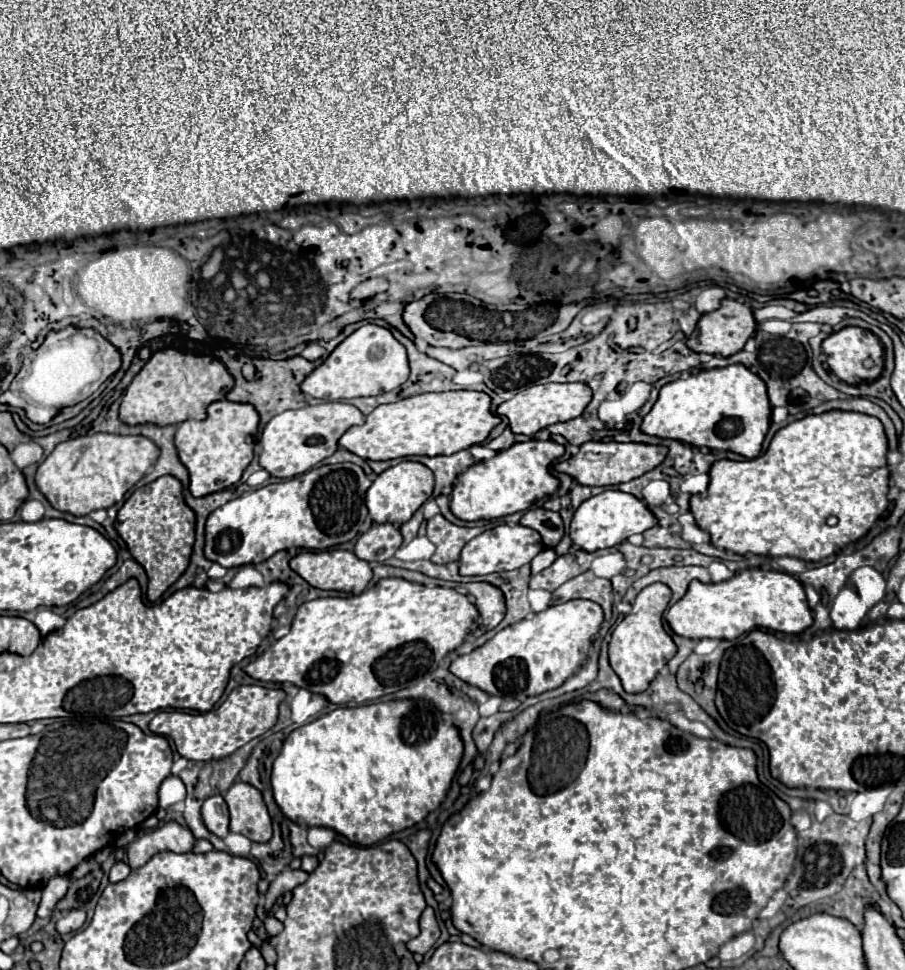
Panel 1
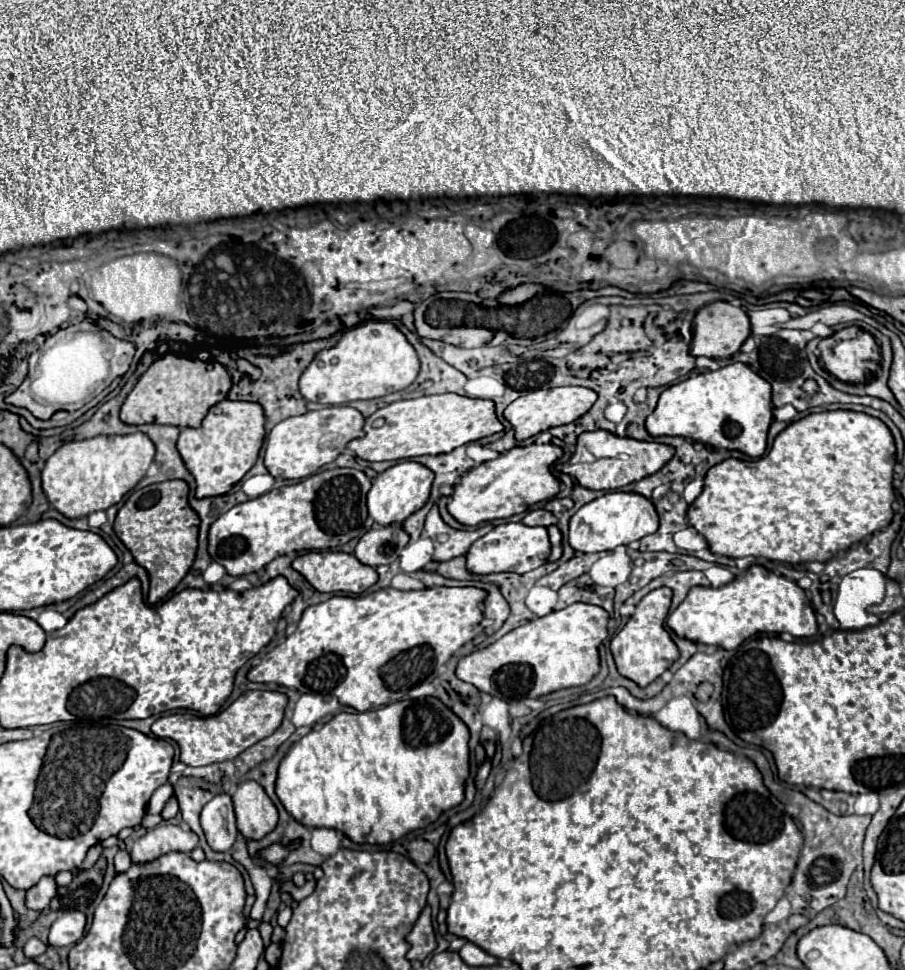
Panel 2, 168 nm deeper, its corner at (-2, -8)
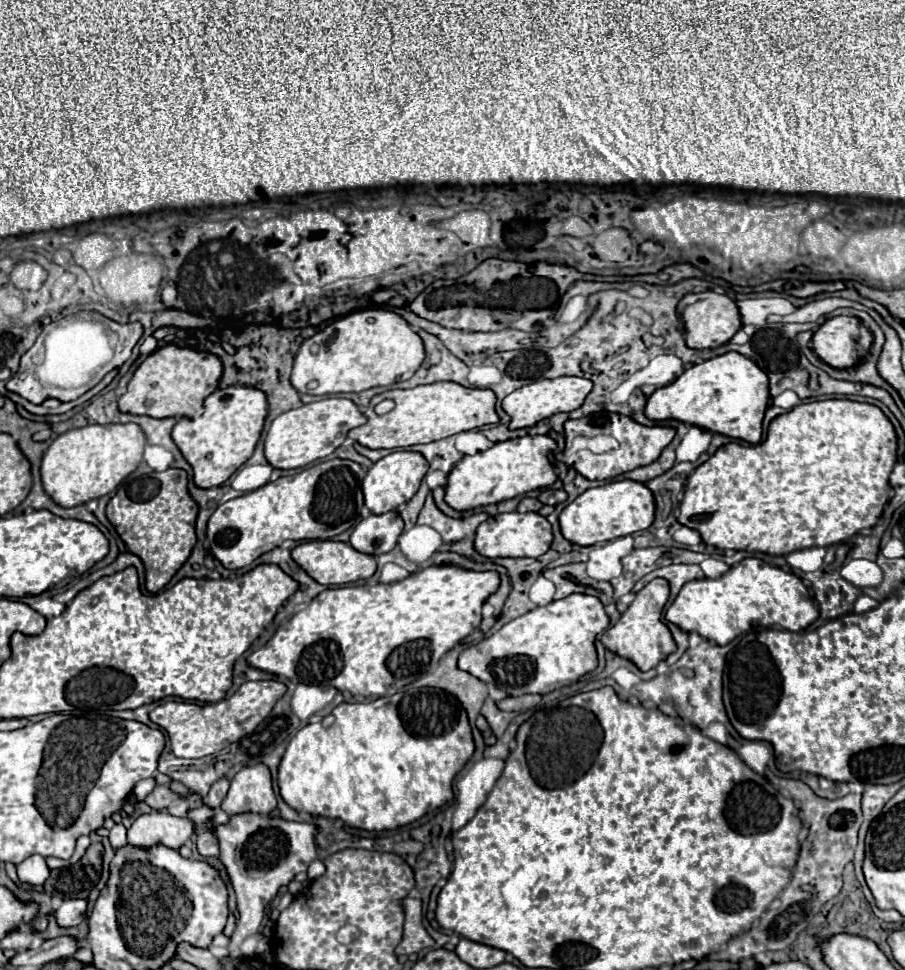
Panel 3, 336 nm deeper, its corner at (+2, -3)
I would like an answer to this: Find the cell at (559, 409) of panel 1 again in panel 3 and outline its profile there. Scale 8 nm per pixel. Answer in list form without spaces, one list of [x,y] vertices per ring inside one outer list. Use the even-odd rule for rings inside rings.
[[[561,376],[555,380],[537,380],[531,382],[515,392],[511,392],[509,396],[505,396],[503,400],[503,410],[511,416],[511,430],[519,430],[519,428],[527,428],[527,426],[535,426],[537,422],[559,414],[559,412],[571,412],[575,408],[579,408],[587,394],[591,392],[593,382],[587,378],[577,378],[577,376]]]

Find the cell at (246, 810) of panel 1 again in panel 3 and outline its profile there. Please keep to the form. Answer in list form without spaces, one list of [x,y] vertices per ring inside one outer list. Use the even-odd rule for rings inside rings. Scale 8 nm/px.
[[[265,764],[245,766],[231,780],[227,798],[223,800],[223,810],[229,816],[255,812],[267,816],[277,806],[277,798],[271,786],[271,774]]]

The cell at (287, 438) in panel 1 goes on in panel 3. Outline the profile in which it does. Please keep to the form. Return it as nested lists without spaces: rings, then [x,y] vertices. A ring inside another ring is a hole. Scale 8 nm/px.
[[[323,398],[311,404],[303,404],[301,408],[283,412],[271,422],[271,428],[265,436],[265,458],[273,468],[281,468],[281,470],[303,468],[319,458],[329,456],[335,448],[343,444],[351,428],[363,424],[365,424],[365,416],[347,398]]]

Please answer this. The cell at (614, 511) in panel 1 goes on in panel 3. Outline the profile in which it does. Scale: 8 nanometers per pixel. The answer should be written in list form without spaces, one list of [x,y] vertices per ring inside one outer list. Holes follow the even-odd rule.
[[[615,480],[597,488],[589,488],[577,496],[561,514],[561,534],[579,546],[593,546],[599,542],[609,542],[639,530],[647,530],[655,518],[655,500],[645,484],[633,480]]]

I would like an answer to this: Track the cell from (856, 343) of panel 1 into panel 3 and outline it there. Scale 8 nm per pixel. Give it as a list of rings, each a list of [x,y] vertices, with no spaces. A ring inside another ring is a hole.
[[[835,316],[825,320],[813,334],[815,354],[831,368],[845,370],[857,366],[869,352],[873,336],[853,316]]]

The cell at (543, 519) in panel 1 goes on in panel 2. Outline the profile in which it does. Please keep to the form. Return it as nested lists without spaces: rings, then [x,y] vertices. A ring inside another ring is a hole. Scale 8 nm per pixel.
[[[535,509],[535,511],[527,511],[525,513],[523,523],[525,525],[543,525],[543,527],[549,527],[549,525],[555,523],[555,517],[547,509]]]

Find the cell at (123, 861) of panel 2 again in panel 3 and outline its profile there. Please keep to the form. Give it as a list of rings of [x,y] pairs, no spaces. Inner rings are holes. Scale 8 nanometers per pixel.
[[[115,824],[111,828],[111,834],[109,834],[109,842],[111,846],[117,850],[117,848],[123,848],[127,844],[127,830],[123,824]]]

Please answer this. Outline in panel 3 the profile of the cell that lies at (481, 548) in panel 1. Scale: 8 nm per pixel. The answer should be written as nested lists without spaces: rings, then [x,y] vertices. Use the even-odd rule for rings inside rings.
[[[509,512],[487,518],[475,534],[475,550],[485,558],[539,558],[553,542],[551,524],[535,512]]]

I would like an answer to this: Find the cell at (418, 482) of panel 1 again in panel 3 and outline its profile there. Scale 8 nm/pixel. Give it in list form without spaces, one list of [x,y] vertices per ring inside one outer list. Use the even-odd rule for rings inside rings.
[[[397,450],[387,454],[385,458],[381,458],[379,462],[375,462],[365,480],[363,480],[363,496],[365,496],[365,506],[373,512],[373,514],[385,514],[391,510],[397,510],[401,504],[409,502],[415,492],[421,486],[423,476],[427,474],[429,464],[427,460],[419,454],[419,452],[409,452],[409,450]]]

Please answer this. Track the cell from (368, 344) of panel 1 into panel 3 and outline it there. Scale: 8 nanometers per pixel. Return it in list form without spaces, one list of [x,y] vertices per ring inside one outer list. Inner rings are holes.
[[[361,310],[335,318],[325,330],[307,338],[293,364],[291,384],[301,394],[329,396],[341,392],[363,392],[375,386],[391,386],[409,380],[425,358],[421,338],[395,312]]]

